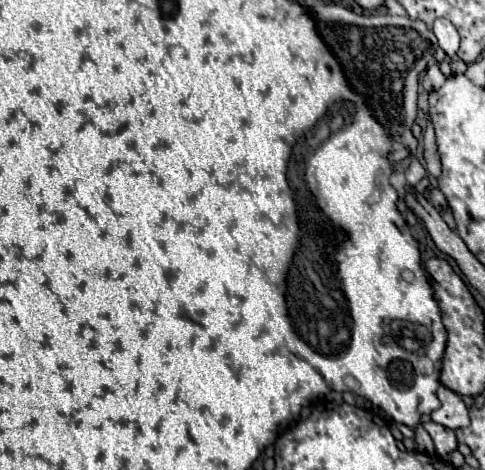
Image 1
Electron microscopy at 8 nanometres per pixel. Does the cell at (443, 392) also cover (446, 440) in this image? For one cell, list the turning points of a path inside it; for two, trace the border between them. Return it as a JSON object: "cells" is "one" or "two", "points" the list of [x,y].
{"cells":"two","points":[[429,419],[432,419],[434,422],[437,422],[438,424],[446,426],[446,428],[455,431]]}

